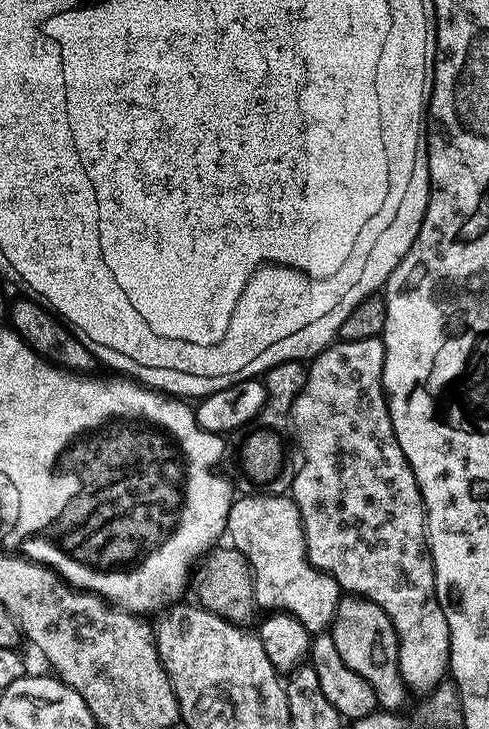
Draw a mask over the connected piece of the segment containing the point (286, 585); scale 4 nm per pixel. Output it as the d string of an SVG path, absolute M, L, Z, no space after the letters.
M257 494L233 499L226 536L252 567L254 600L264 610L289 612L309 634L324 634L331 629L342 589L330 574L318 570L308 560L304 523L291 495Z

